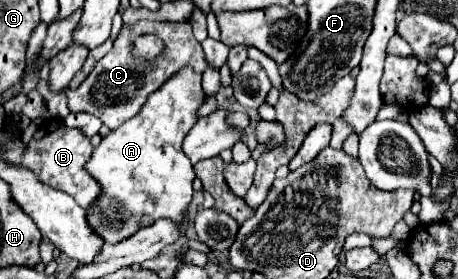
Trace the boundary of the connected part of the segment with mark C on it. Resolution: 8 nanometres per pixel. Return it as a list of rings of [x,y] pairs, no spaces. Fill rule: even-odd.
[[[140,21],[132,27],[122,27],[114,47],[96,63],[92,73],[78,89],[68,89],[68,107],[70,111],[88,111],[102,119],[108,129],[118,129],[126,119],[134,117],[140,107],[146,103],[148,95],[160,89],[174,73],[178,73],[184,65],[194,67],[194,71],[202,73],[206,69],[206,59],[202,45],[192,35],[192,25],[188,21],[182,23],[154,23]],[[136,35],[156,35],[164,41],[164,55],[156,59],[156,63],[140,63],[140,59],[132,59],[132,43]]]

